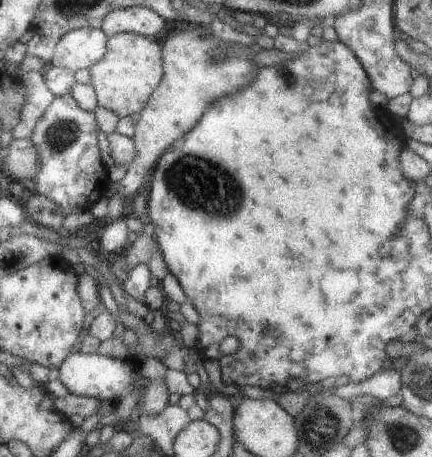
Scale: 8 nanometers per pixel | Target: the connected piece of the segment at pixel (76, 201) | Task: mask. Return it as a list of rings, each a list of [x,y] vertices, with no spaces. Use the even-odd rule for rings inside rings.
[[[68,94],[54,97],[28,138],[35,148],[38,165],[37,173],[31,177],[34,187],[27,195],[55,203],[63,217],[77,210],[95,210],[111,185],[97,147],[97,128],[93,112],[77,107]]]

